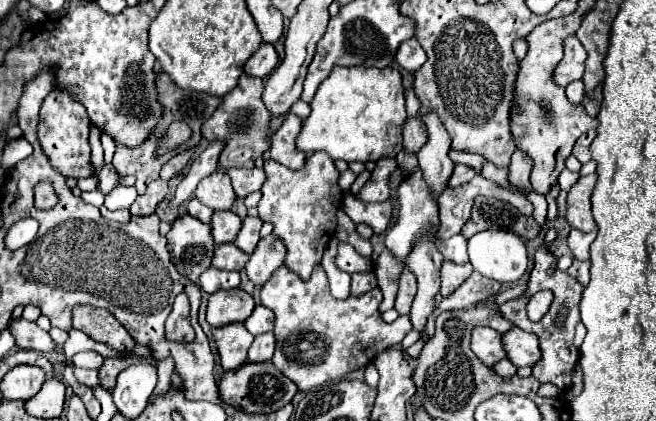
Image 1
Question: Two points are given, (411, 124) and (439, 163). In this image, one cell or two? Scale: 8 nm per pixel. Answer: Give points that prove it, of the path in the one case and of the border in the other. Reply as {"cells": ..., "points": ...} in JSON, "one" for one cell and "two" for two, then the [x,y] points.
{"cells":"two","points":[[417,154],[417,152],[421,150],[421,148],[427,143],[428,140],[427,127],[425,126],[425,123],[423,122],[422,118]]}

